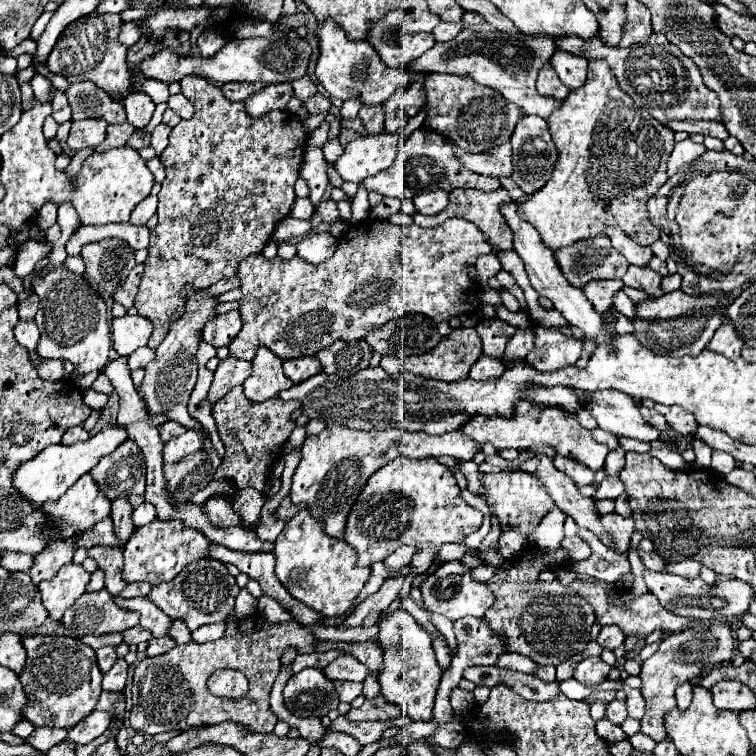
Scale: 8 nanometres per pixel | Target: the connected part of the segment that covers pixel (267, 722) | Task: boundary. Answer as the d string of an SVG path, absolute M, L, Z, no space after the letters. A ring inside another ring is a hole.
M232 611L226 619L226 625L224 637L214 643L200 645L190 641L186 645L176 645L164 655L146 657L136 665L130 711L132 729L146 735L158 735L164 731L186 731L190 727L236 721L258 733L274 731L278 717L272 713L268 697L278 677L284 649L294 647L298 653L314 653L316 637L310 629L294 619L288 623L270 623L260 613L238 619ZM216 669L236 669L248 677L248 693L244 699L228 699L226 703L226 699L208 693L208 677Z

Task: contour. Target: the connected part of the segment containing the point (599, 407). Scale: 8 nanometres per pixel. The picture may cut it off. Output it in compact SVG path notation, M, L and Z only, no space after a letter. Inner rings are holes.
M606 389L606 391L596 391L592 395L590 393L582 395L592 397L586 403L586 409L594 415L594 419L604 431L610 431L614 435L634 437L648 443L662 439L660 431L656 431L650 423L644 421L638 405L626 393Z

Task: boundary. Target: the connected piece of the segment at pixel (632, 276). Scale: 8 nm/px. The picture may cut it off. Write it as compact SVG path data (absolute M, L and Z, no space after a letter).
M630 265L626 275L622 277L624 285L626 287L634 287L634 289L642 289L646 291L648 295L652 297L658 297L658 295L664 295L662 289L660 289L660 275L654 273L650 267L636 267L636 265Z

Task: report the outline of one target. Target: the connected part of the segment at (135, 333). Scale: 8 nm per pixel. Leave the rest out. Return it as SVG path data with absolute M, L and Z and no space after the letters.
M124 315L112 321L112 341L114 351L122 357L132 355L136 349L144 347L152 335L152 321L142 315Z

